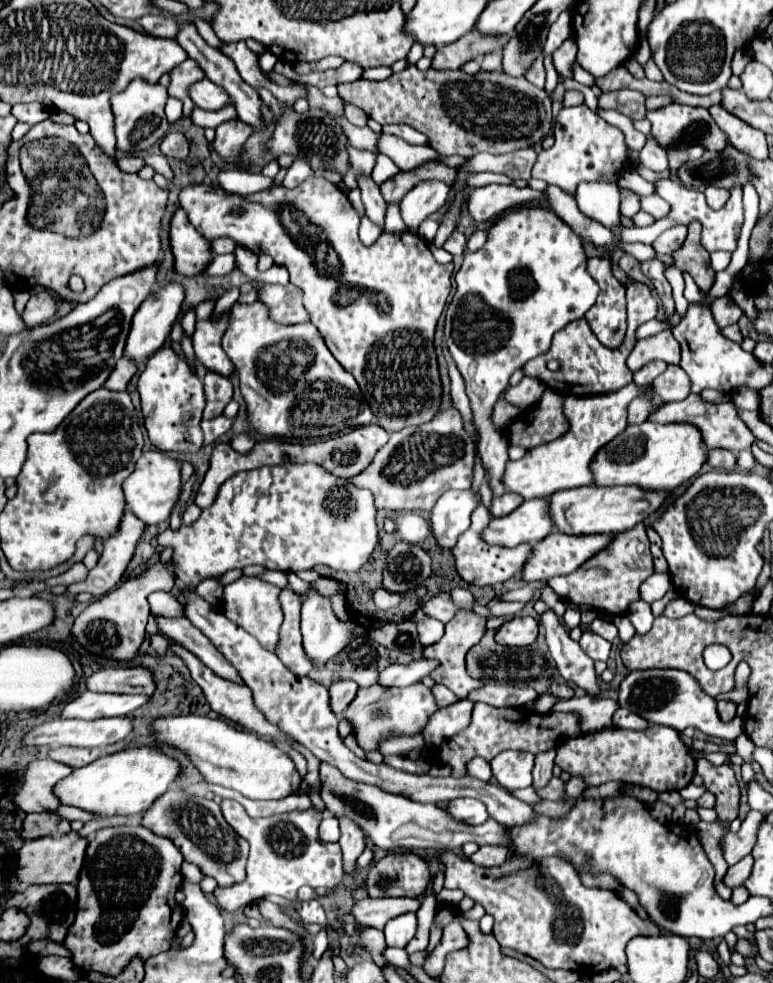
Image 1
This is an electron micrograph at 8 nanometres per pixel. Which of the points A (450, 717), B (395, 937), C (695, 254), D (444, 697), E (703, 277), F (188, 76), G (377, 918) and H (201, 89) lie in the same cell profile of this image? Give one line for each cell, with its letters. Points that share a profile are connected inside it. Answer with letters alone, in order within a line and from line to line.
A
B
C E
D
F
G
H

